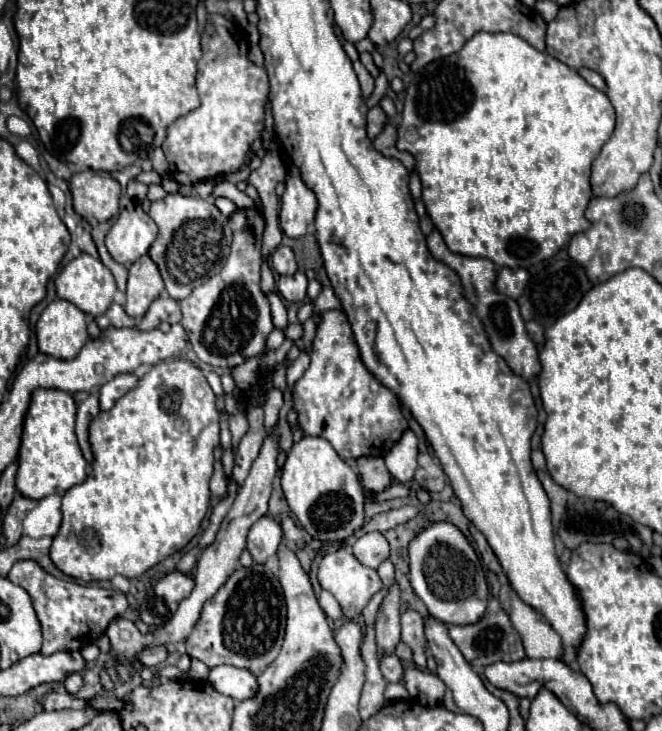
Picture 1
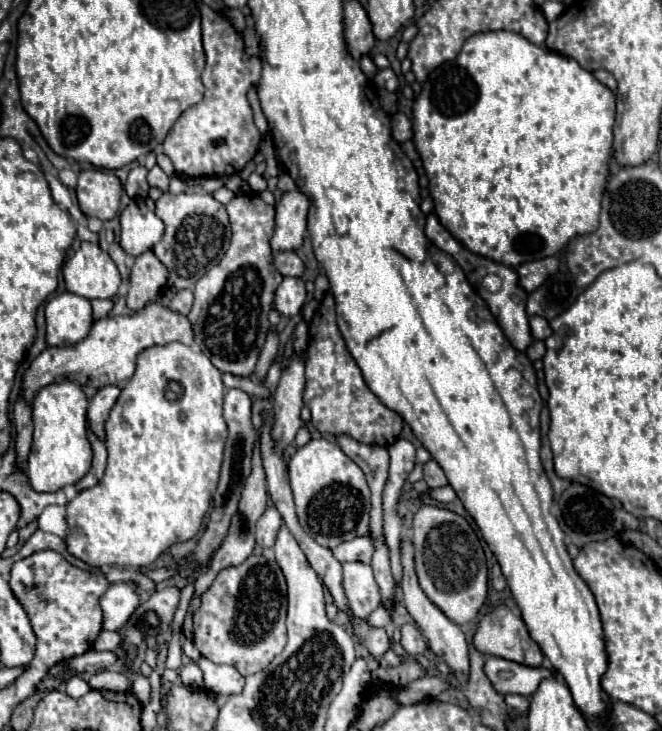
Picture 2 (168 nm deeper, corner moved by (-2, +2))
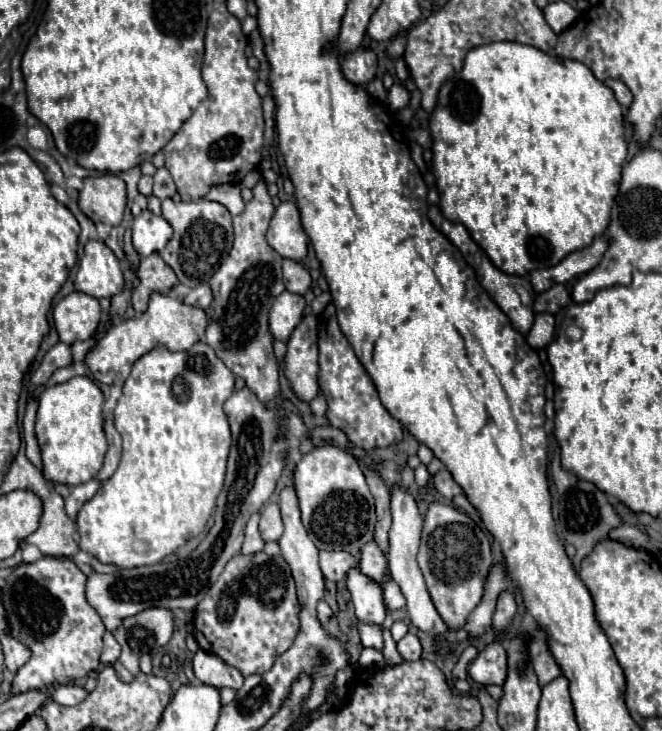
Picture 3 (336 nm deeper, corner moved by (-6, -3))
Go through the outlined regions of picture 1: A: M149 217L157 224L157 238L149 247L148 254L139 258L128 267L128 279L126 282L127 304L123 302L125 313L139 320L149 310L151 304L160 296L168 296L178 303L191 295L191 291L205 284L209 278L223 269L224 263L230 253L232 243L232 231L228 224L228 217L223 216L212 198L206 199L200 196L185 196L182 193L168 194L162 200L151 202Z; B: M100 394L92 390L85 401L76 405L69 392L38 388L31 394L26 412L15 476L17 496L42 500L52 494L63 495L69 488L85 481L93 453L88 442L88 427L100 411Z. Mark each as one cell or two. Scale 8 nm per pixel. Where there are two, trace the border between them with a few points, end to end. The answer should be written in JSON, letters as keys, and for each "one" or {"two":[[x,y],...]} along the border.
{"A":{"two":[[148,254],[160,274],[164,293]]},"B":{"two":[[76,405],[74,434],[81,452],[88,462]]}}

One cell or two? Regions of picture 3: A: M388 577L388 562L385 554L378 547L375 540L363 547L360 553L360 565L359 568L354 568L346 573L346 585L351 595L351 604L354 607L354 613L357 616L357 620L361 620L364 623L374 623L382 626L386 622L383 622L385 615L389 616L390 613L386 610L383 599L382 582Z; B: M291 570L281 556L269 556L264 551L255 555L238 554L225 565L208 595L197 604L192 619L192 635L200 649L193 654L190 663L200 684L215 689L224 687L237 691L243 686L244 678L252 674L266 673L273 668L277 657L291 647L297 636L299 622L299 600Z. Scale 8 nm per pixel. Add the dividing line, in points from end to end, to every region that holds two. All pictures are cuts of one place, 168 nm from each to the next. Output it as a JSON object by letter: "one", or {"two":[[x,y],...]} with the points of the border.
{"A":{"two":[[357,568],[369,576],[381,582]]},"B":{"two":[[200,649],[212,652],[220,657],[233,666],[243,678]]}}

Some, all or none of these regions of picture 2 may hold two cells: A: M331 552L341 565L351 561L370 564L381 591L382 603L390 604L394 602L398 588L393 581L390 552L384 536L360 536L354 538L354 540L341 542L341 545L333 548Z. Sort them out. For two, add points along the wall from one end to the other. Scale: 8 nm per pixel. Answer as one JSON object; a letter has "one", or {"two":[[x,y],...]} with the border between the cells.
{"A":{"two":[[370,536],[373,547],[370,563]]}}

